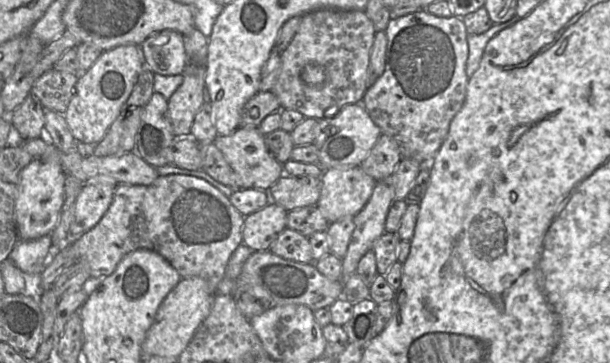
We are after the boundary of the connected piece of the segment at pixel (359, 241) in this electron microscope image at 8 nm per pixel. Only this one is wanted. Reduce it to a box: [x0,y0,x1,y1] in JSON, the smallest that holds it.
[340,178,394,284]

